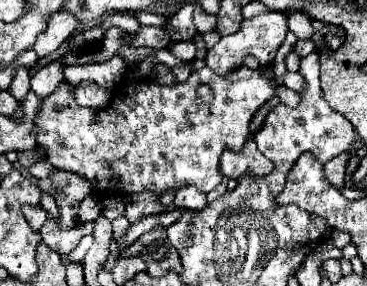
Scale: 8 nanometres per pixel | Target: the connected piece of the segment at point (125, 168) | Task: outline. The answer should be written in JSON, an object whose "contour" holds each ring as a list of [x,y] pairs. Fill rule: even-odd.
{"contour":[[[209,66],[191,72],[189,80],[175,86],[161,86],[155,80],[147,78],[147,82],[137,82],[125,88],[121,98],[113,96],[107,112],[98,112],[92,108],[80,107],[74,99],[75,86],[67,80],[59,82],[59,88],[43,100],[43,106],[37,110],[33,118],[37,144],[49,150],[49,162],[53,166],[61,166],[63,170],[71,170],[91,184],[93,196],[107,196],[109,192],[121,192],[123,196],[135,192],[153,192],[163,194],[169,190],[179,190],[183,186],[197,186],[201,192],[211,192],[219,182],[219,156],[225,148],[239,152],[243,142],[249,138],[249,122],[253,114],[275,96],[273,86],[267,78],[259,74],[259,70],[251,70],[241,66],[229,76],[215,74]],[[199,84],[207,84],[213,92],[211,104],[201,104],[197,98]]]}

